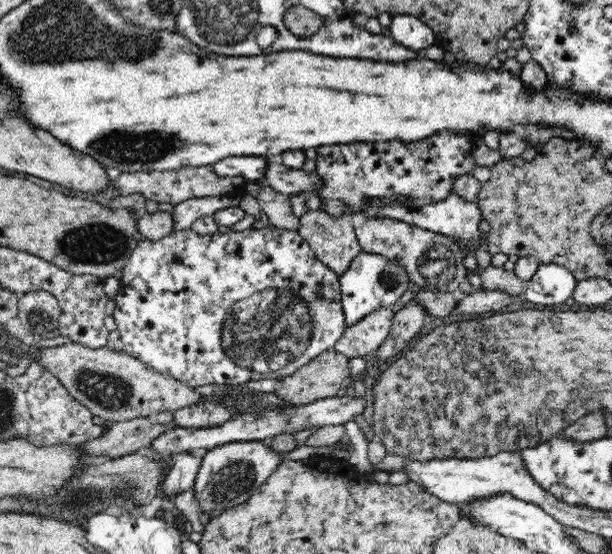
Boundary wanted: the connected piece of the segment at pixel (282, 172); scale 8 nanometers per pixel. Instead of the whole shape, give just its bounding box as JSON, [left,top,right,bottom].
[264,159,321,196]

